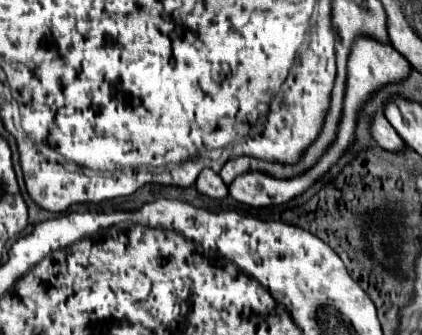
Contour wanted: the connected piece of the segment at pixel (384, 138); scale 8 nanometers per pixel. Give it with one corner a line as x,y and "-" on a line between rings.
376,113
372,117
372,123
370,123
370,133
374,137
374,141
388,149
388,151
400,151
404,149
404,141
398,137
398,133
394,131
394,127
388,123
388,119
380,113

